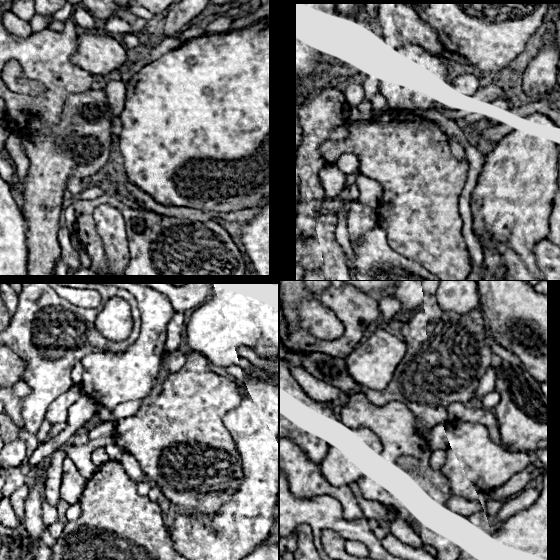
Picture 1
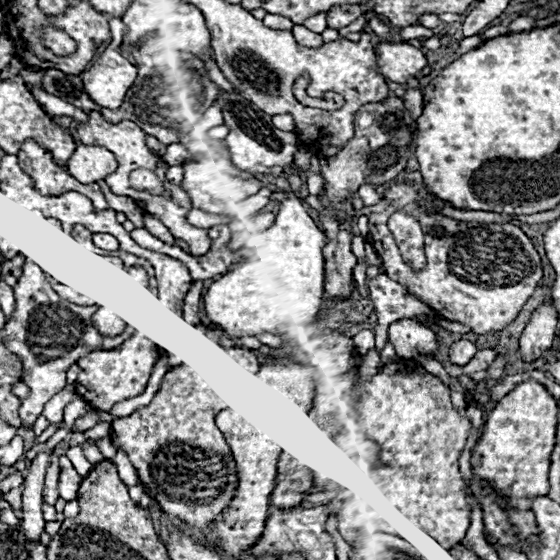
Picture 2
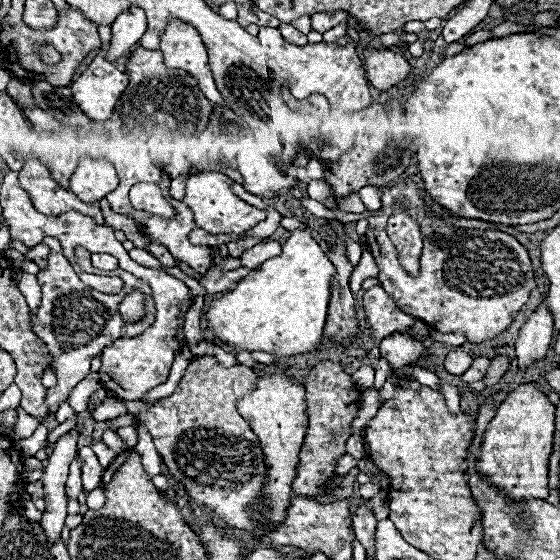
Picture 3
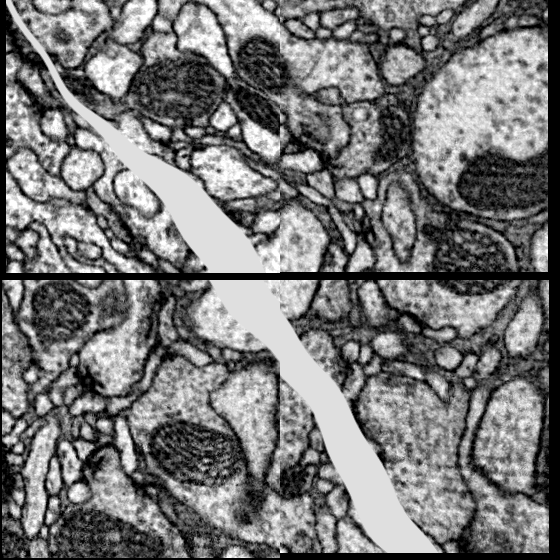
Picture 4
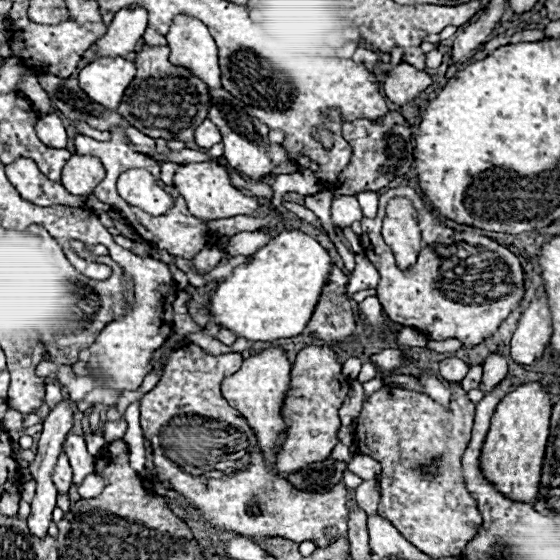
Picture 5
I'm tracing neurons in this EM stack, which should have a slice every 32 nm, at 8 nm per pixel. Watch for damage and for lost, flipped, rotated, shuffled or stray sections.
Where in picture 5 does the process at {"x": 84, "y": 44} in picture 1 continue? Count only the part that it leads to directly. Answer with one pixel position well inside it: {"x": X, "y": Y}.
{"x": 404, "y": 83}

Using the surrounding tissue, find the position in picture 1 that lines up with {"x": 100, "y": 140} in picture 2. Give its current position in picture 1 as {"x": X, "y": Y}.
{"x": 365, "y": 423}

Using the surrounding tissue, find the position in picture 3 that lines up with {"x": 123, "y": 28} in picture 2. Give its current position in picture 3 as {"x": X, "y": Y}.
{"x": 113, "y": 36}

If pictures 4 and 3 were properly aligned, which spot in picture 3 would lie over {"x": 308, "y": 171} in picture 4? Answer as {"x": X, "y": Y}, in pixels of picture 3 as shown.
{"x": 310, "y": 182}

